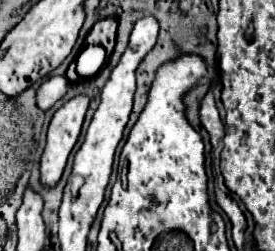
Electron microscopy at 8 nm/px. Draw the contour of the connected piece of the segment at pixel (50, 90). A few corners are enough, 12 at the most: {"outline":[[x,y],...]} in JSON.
{"outline":[[49,77],[37,89],[37,107],[47,111],[67,91],[65,77]]}

